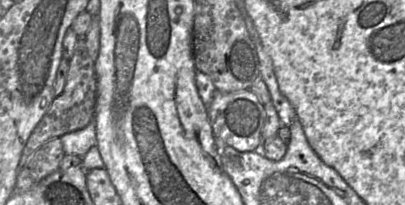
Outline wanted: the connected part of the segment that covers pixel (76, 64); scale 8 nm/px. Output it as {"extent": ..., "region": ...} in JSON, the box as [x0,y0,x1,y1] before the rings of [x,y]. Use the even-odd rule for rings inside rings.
{"extent":[18,37,97,172],"region":[[[79,37],[72,58],[69,60],[64,91],[56,96],[43,118],[34,128],[22,152],[18,172],[26,164],[29,157],[46,142],[60,138],[73,131],[85,128],[94,120],[97,100],[97,79],[95,61],[88,54],[85,38]]]}

